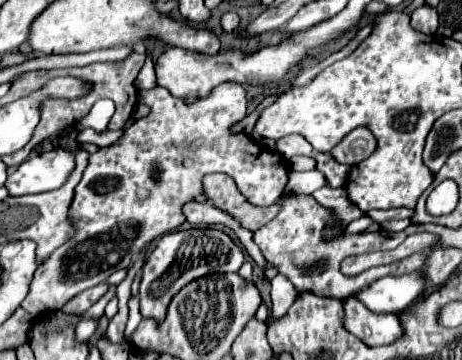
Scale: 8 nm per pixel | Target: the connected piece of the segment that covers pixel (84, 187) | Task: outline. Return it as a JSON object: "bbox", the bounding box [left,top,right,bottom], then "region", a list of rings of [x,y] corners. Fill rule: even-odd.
{"bbox":[22,83,290,317],"region":[[[220,83],[206,97],[198,97],[194,103],[174,97],[164,87],[142,89],[138,97],[140,103],[152,107],[150,115],[134,121],[118,141],[90,155],[88,167],[84,169],[82,181],[78,183],[74,191],[74,201],[70,205],[68,219],[74,225],[74,235],[38,263],[38,269],[30,283],[30,291],[22,303],[22,309],[34,317],[62,309],[84,289],[104,283],[114,271],[126,269],[132,263],[132,257],[144,245],[152,243],[166,231],[178,229],[178,225],[184,223],[184,215],[180,211],[182,205],[188,201],[206,201],[200,193],[200,177],[204,177],[206,173],[232,175],[240,193],[248,197],[250,203],[260,207],[268,207],[278,197],[282,197],[282,189],[290,171],[286,161],[278,153],[270,155],[266,147],[258,145],[248,135],[230,131],[236,121],[246,117],[246,91],[238,83]]]}

